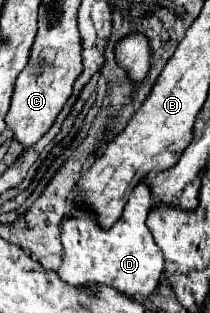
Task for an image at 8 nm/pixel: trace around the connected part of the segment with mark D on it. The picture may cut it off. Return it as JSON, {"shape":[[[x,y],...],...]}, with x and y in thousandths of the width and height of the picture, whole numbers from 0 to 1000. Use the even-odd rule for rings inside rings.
{"shape":[[[676,578],[619,617],[571,706],[552,706],[514,738],[476,732],[457,700],[419,674],[371,674],[371,693],[305,700],[286,744],[305,808],[295,847],[267,866],[276,885],[324,911],[381,923],[457,923],[467,911],[514,911],[619,949],[705,949],[714,936],[733,936],[781,859],[781,834],[771,802],[752,802],[752,783],[733,776],[733,757],[695,725],[705,674],[714,604],[695,604],[695,578]]]}

